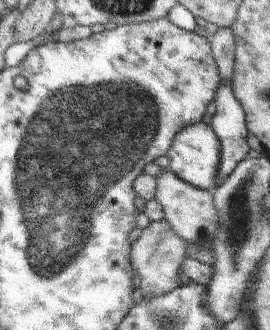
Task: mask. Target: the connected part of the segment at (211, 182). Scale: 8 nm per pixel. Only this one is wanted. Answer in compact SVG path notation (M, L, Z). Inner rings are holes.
M203 121L194 122L184 126L174 136L167 156L170 158L171 169L181 180L191 186L213 192L217 188L216 174L219 164L220 142L211 125Z

